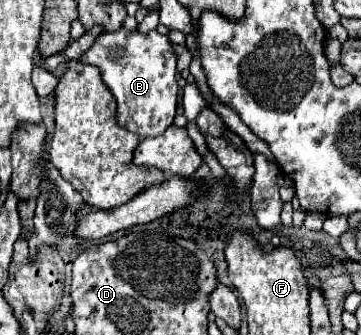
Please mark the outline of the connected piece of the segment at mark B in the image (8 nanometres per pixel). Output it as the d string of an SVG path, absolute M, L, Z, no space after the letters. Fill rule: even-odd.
M121 27L119 31L101 33L95 43L79 57L101 71L103 81L119 103L119 125L145 137L163 135L173 123L173 105L177 105L177 57L165 35L157 31L139 33Z

